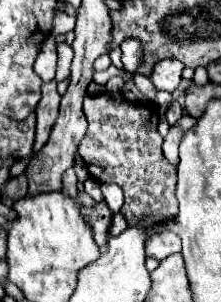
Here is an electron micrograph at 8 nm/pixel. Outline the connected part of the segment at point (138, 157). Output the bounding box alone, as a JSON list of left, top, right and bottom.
[79,91,177,225]

